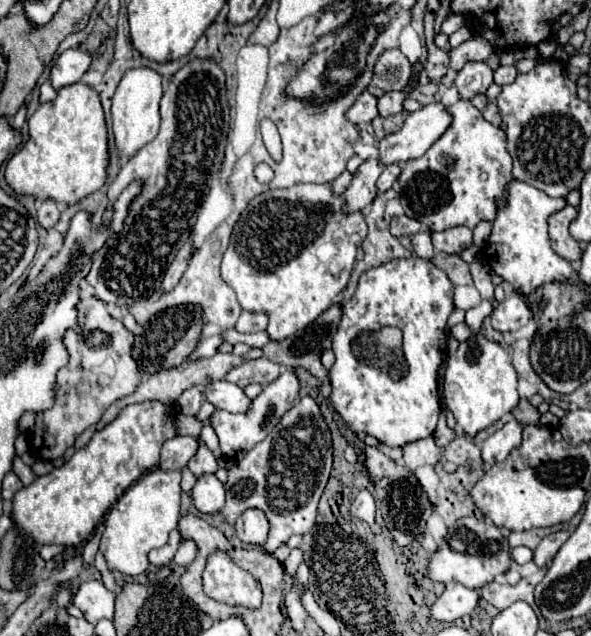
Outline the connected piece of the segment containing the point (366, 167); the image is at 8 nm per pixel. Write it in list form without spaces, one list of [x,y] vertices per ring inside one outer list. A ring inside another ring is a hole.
[[[368,158],[356,172],[352,178],[350,188],[342,194],[342,198],[346,200],[346,212],[356,212],[356,210],[364,210],[372,204],[374,196],[376,196],[376,180],[380,178],[384,166],[378,158]]]

